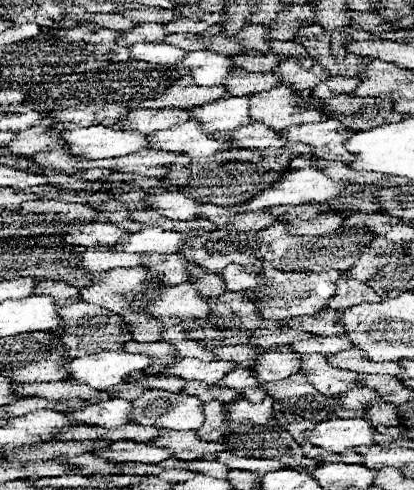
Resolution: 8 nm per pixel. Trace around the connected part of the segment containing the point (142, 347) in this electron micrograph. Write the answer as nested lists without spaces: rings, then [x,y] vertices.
[[[128,341],[122,351],[128,351],[128,353],[146,353],[150,357],[154,357],[154,365],[156,367],[162,367],[162,365],[168,365],[174,361],[174,357],[170,355],[172,353],[172,345],[166,343],[166,341],[154,341],[154,343],[138,343],[138,341]]]

